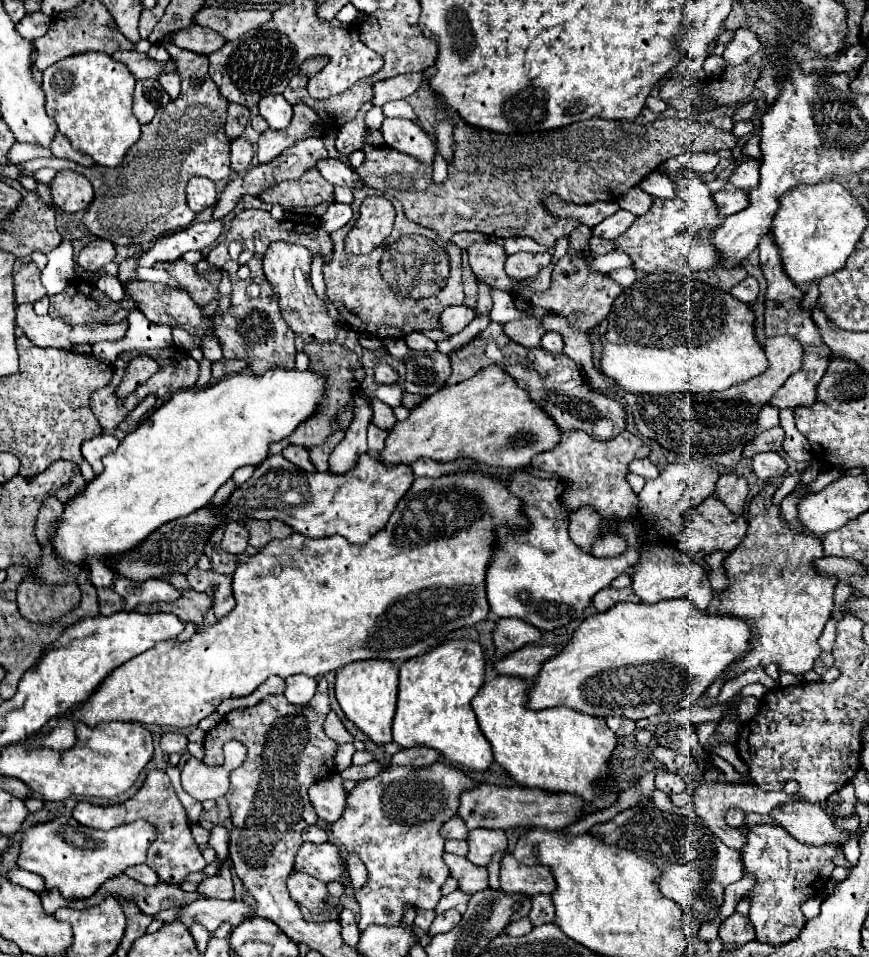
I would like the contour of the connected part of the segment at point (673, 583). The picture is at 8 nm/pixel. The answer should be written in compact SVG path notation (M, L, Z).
M660 542L642 546L640 560L632 576L632 590L636 592L636 596L640 596L642 602L650 604L668 598L688 598L700 612L704 612L710 606L710 600L714 598L714 590L710 586L706 570L700 564L696 564L686 552L680 552L678 548Z

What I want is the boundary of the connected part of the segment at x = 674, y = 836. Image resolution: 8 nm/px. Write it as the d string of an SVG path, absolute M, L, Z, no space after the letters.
M656 806L626 808L612 820L594 824L590 834L600 838L604 844L632 850L638 856L644 856L648 862L656 864L656 868L660 868L658 888L662 896L680 904L682 910L700 924L712 920L718 914L724 888L744 876L740 852L728 848L712 834L710 828L688 816L662 812Z

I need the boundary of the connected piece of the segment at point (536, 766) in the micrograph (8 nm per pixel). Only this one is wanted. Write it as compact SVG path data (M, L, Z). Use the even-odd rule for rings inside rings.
M494 676L488 680L472 700L472 708L478 716L482 734L488 738L494 750L494 760L520 784L526 788L540 788L546 792L572 792L584 796L584 804L596 804L596 808L610 808L618 802L620 786L618 778L612 776L610 758L618 744L616 734L606 728L606 722L588 714L580 714L572 708L550 708L550 710L528 710L528 680Z

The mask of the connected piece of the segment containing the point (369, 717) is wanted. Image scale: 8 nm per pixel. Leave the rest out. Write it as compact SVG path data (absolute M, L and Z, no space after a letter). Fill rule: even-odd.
M352 662L336 672L336 700L346 718L354 722L374 744L392 742L392 718L398 696L398 670L392 662Z

